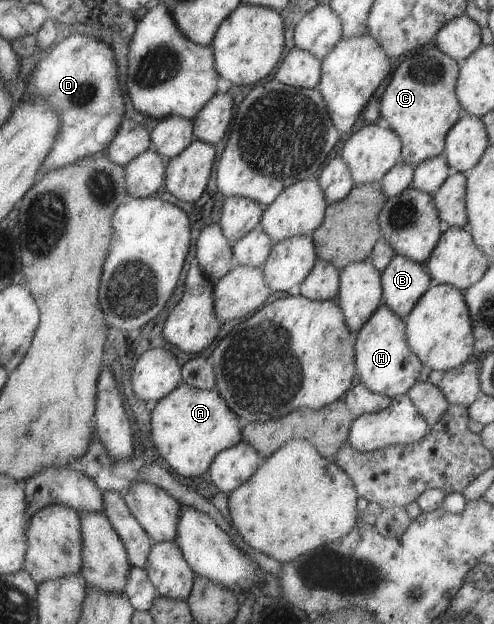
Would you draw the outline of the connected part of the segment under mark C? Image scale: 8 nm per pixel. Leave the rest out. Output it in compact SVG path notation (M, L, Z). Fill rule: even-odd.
M435 44L424 46L408 54L399 66L393 70L391 81L381 95L379 108L380 121L399 137L402 144L400 160L403 160L405 164L411 165L412 168L418 162L421 162L421 160L433 158L433 156L437 156L443 152L447 131L463 114L454 91L458 68L459 63L454 61L450 56L443 54Z

